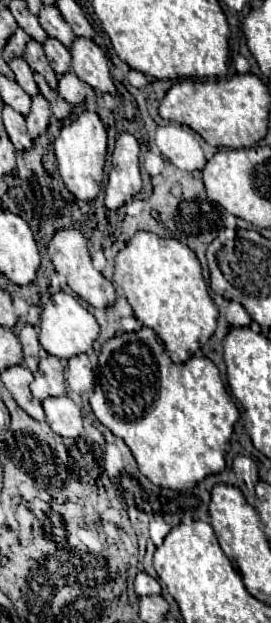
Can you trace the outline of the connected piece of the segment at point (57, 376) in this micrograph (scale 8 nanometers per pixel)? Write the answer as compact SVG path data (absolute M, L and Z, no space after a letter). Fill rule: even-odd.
M42 353L38 373L34 375L34 381L30 385L36 399L44 401L46 397L62 397L66 395L64 385L64 365L58 357L52 357L48 353Z

